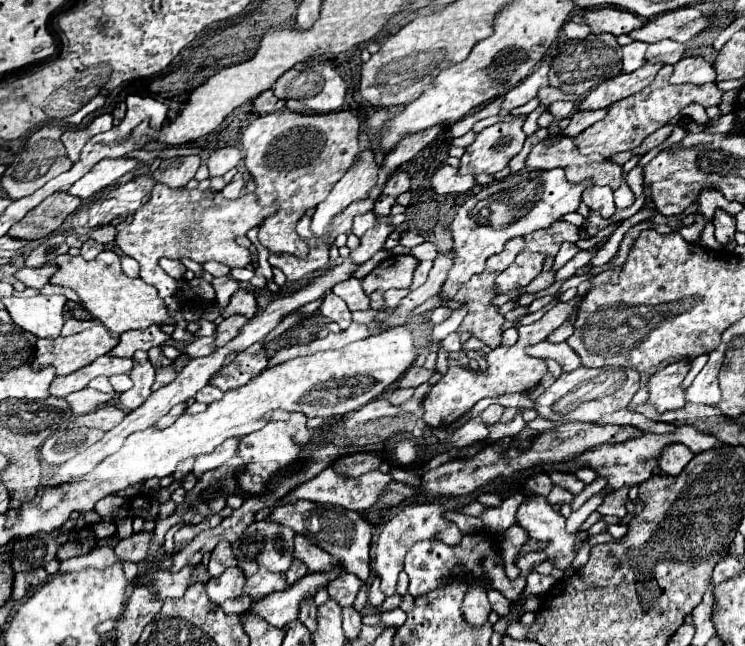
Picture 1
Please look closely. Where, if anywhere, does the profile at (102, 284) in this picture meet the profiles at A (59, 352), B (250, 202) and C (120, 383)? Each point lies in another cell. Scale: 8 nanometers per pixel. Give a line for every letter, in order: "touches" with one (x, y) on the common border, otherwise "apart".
A: touches (108, 329)
B: touches (151, 285)
C: apart

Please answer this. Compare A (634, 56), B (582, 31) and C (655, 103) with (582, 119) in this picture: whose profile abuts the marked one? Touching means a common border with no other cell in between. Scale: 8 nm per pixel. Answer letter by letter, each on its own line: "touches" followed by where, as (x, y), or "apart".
A: apart
B: apart
C: touches (593, 123)

